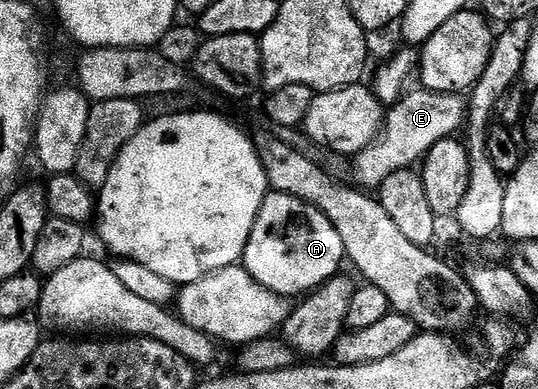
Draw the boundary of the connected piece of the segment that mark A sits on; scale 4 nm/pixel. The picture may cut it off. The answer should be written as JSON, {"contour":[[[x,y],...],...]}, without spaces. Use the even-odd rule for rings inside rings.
{"contour":[[[271,191],[263,200],[246,249],[246,266],[253,278],[285,298],[292,298],[292,295],[300,292],[302,293],[298,295],[307,293],[327,283],[338,274],[336,272],[342,260],[346,258],[344,240],[338,240],[340,237],[336,236],[338,232],[332,230],[336,224],[333,223],[331,215],[327,220],[318,218],[314,213],[314,207],[310,206],[308,220],[300,222],[296,216],[298,201],[299,198],[294,202],[276,202],[276,191]],[[288,218],[296,222],[296,224],[290,224],[290,228],[288,228]],[[268,224],[288,234],[288,242],[290,242],[288,250],[296,252],[294,256],[296,262],[290,262],[292,256],[274,256],[272,260],[268,256],[266,260],[266,226]]]}

